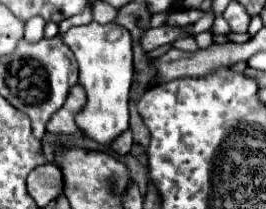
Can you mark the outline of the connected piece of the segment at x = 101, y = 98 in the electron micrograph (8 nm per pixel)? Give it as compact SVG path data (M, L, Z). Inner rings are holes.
M89 22L85 26L75 26L65 34L65 42L73 50L77 64L79 64L79 84L87 92L87 104L81 114L77 114L77 126L95 142L99 144L109 144L113 138L117 138L123 130L129 128L129 88L133 80L133 38L131 32L115 22L111 24L99 24L99 22Z

